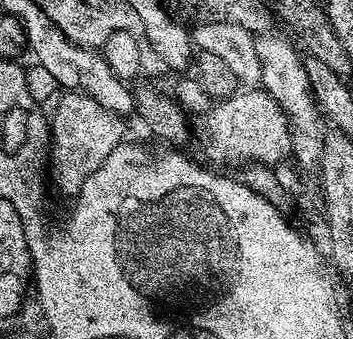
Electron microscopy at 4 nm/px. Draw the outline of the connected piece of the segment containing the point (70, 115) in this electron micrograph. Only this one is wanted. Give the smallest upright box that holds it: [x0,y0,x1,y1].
[51,90,126,197]

